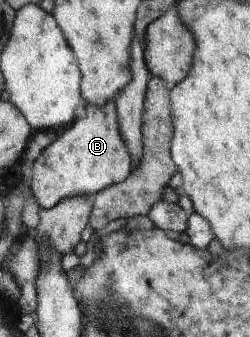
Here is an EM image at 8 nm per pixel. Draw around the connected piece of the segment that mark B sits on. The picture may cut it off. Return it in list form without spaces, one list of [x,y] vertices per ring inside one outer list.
[[[108,100],[104,105],[87,104],[86,117],[75,119],[69,126],[58,132],[57,138],[50,144],[40,157],[33,163],[32,169],[27,172],[31,191],[36,197],[40,208],[54,207],[61,199],[70,196],[94,196],[101,189],[124,181],[133,170],[131,155],[123,144],[121,136],[117,105],[114,100]]]

